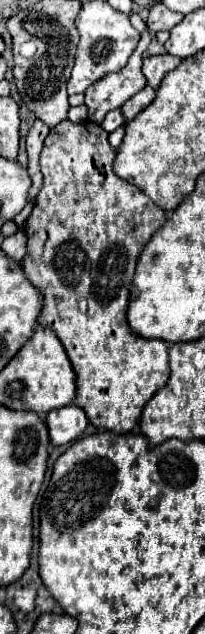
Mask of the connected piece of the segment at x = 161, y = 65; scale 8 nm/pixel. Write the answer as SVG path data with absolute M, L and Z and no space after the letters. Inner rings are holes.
M164 53L164 55L156 55L156 57L146 57L144 65L142 65L142 71L144 71L146 79L148 79L148 85L158 89L158 85L164 81L166 73L176 69L180 63L182 63L180 57Z

